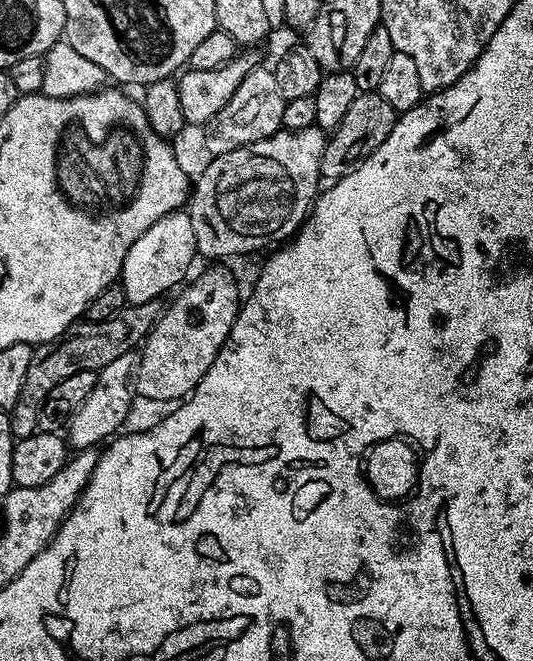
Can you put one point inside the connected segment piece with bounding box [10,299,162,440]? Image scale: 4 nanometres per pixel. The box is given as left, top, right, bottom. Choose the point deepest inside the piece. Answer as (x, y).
(85, 346)

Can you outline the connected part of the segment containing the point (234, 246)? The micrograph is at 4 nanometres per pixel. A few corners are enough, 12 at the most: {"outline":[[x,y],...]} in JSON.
{"outline":[[325,129],[211,157],[186,205],[197,253],[295,236]]}

